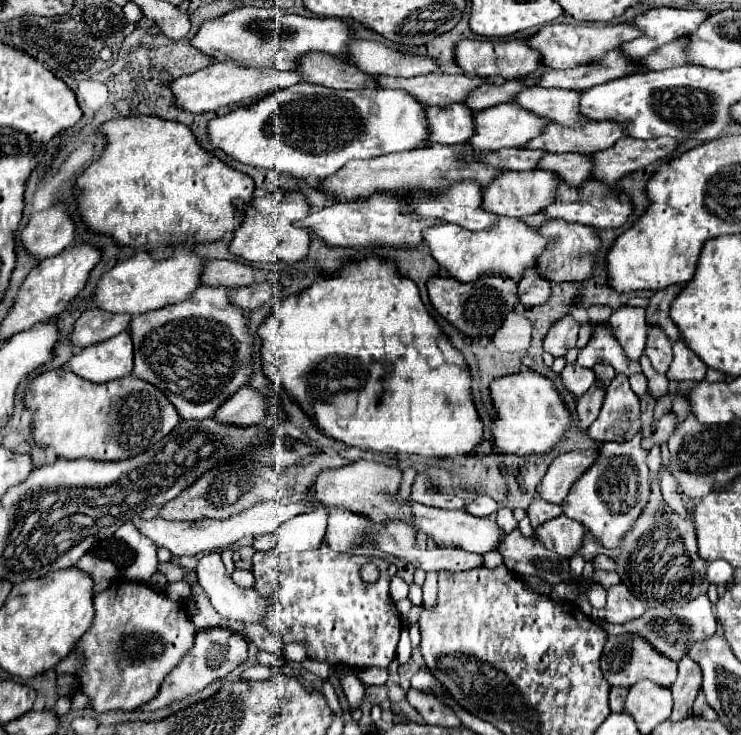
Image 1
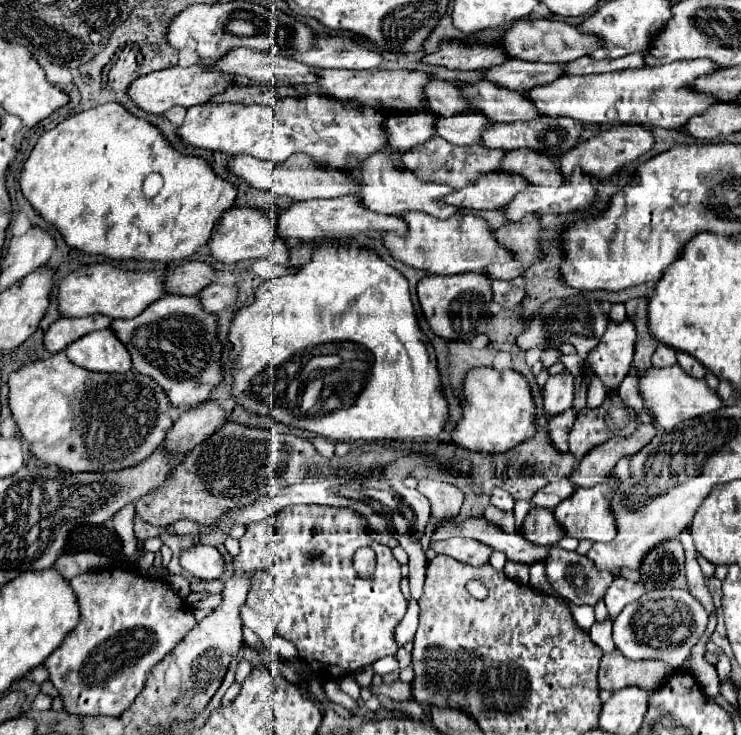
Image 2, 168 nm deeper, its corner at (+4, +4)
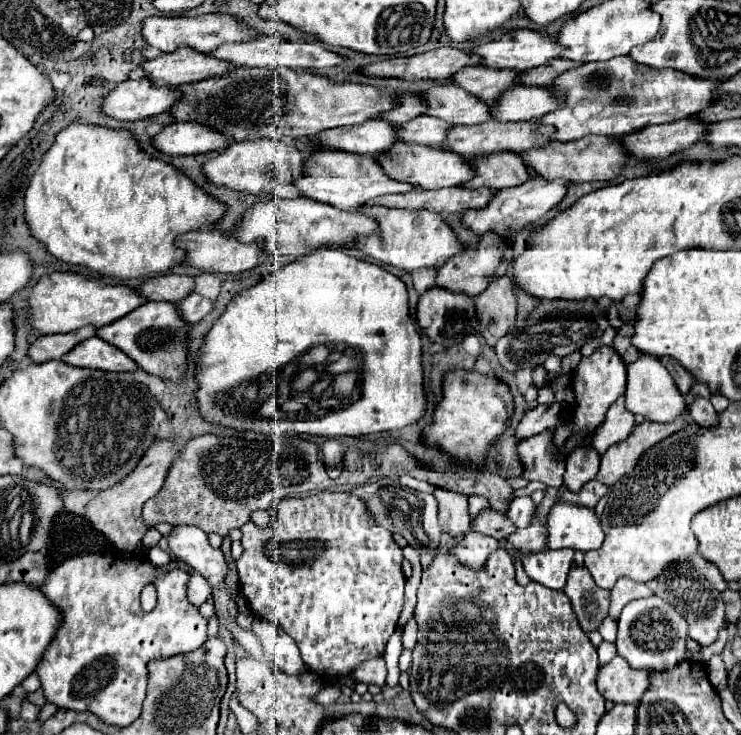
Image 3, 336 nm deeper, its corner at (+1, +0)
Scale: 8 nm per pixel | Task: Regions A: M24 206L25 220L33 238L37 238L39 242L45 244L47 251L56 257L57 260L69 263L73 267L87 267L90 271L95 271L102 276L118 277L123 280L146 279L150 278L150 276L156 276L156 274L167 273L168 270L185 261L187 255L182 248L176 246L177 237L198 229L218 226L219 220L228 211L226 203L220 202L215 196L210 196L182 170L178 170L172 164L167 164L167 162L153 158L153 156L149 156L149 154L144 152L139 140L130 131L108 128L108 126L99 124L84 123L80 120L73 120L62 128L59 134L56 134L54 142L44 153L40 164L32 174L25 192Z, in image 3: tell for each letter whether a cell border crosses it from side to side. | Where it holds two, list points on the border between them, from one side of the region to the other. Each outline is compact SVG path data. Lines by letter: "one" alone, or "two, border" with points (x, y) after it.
A: one

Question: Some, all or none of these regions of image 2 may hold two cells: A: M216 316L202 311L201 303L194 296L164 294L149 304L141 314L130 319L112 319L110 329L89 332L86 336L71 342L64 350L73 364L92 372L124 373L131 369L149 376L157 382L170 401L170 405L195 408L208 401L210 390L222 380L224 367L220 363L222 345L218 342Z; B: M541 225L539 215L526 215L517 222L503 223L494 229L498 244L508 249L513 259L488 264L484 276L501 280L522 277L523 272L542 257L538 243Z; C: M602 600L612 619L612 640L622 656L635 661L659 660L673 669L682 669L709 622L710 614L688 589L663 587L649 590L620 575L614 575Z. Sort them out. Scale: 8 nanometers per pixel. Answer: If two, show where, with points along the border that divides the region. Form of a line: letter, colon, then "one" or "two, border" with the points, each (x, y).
A: two, border (109, 329), (128, 352), (132, 368)
B: one
C: two, border (646, 589), (629, 603), (612, 619)

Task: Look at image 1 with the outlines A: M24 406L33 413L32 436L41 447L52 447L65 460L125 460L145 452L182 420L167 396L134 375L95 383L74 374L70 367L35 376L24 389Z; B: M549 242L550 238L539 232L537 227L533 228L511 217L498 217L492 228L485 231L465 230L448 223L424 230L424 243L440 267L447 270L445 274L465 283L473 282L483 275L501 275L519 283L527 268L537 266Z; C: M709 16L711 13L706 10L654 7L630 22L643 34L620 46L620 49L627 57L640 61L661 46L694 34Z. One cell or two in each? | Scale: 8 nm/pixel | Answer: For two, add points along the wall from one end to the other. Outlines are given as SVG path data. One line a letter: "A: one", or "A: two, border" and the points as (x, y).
A: one
B: one
C: one

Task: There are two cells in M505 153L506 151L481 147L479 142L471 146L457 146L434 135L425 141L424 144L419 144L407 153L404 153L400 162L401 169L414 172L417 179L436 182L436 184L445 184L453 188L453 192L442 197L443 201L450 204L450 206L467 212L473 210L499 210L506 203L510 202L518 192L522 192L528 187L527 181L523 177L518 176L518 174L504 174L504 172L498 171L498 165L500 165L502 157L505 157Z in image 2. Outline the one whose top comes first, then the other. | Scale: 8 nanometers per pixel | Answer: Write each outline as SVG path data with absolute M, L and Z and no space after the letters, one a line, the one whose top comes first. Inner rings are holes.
M434 135L424 144L419 144L401 157L401 169L414 172L417 179L445 184L453 189L464 188L465 185L474 184L481 175L498 171L498 165L505 157L506 151L497 151L481 147L481 143L471 146L457 146Z
M495 171L481 175L474 184L454 189L442 199L450 206L467 212L499 210L527 187L527 181L518 174Z

